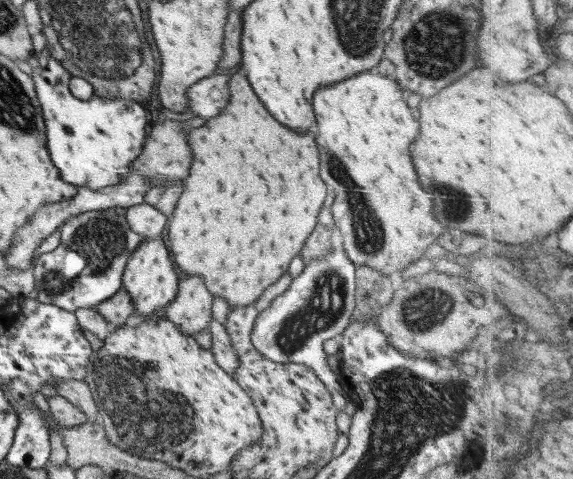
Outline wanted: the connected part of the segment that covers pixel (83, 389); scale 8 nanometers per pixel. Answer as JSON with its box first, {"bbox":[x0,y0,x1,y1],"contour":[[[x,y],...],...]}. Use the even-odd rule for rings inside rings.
{"bbox":[53,379,99,424],"contour":[[[66,379],[57,380],[53,387],[58,396],[78,407],[79,411],[87,418],[87,422],[90,424],[99,422],[96,402],[94,402],[86,384],[74,379]]]}

